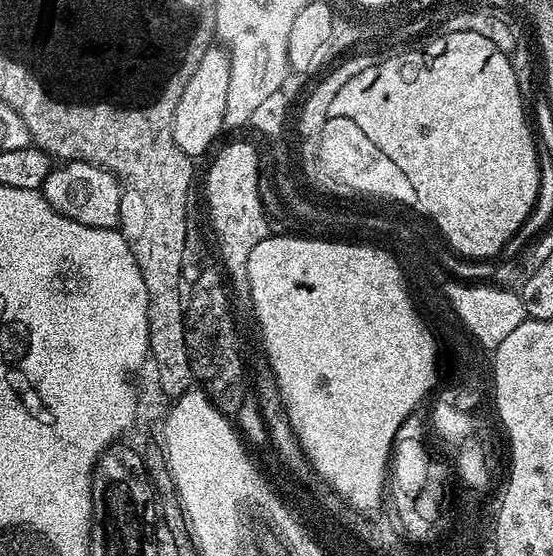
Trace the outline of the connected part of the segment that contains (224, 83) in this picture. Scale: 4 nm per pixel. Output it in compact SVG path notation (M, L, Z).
M211 48L204 52L192 80L184 87L184 96L176 104L176 116L172 124L172 136L176 144L191 158L198 157L213 144L226 122L226 105L228 104L228 80L230 79L230 55L222 48Z

